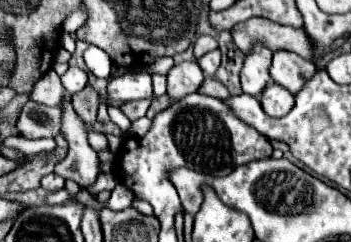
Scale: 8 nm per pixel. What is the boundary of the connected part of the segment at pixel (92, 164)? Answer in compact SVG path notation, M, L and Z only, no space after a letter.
M65 100L61 110L63 110L61 130L69 142L69 154L65 160L57 164L55 174L59 174L65 180L77 182L81 190L89 190L89 186L93 186L99 176L97 152L87 144L87 128L77 118L71 100Z

